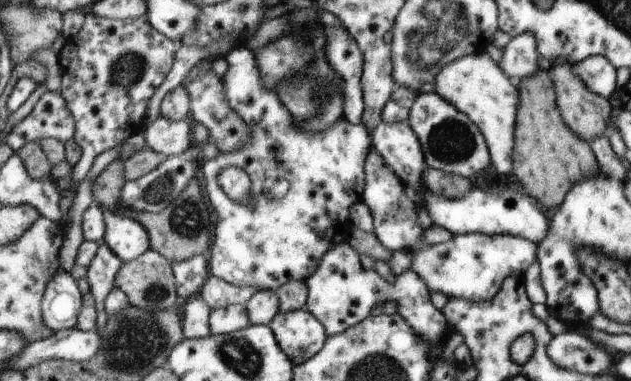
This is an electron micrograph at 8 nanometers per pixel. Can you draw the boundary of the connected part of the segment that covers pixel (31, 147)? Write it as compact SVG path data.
M26 142L18 152L16 152L22 162L24 162L24 170L28 174L28 178L32 180L48 180L48 178L66 178L70 176L72 168L66 160L62 160L60 164L52 166L46 158L46 154L42 152L38 142Z

